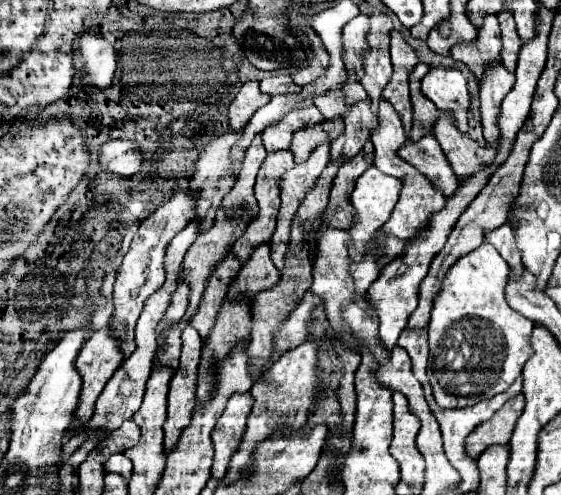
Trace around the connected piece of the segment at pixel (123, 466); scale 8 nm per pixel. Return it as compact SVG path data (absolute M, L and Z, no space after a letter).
M114 453L110 455L110 459L104 463L104 471L106 473L116 473L122 479L130 479L132 475L132 461L126 459L122 453Z

